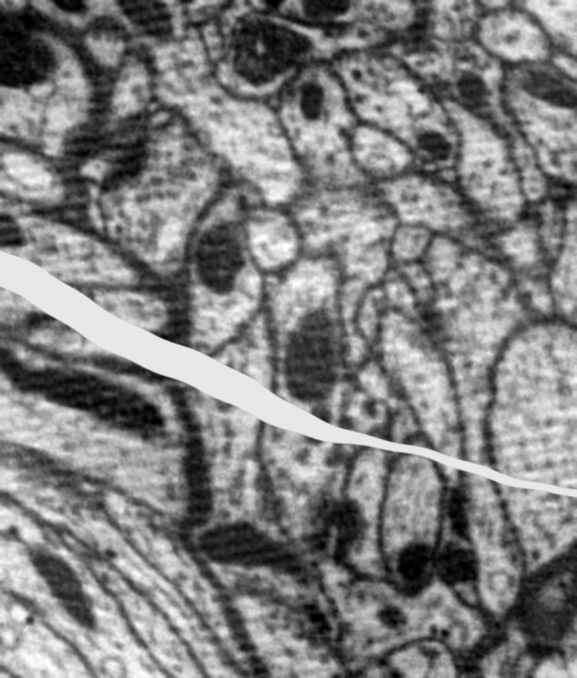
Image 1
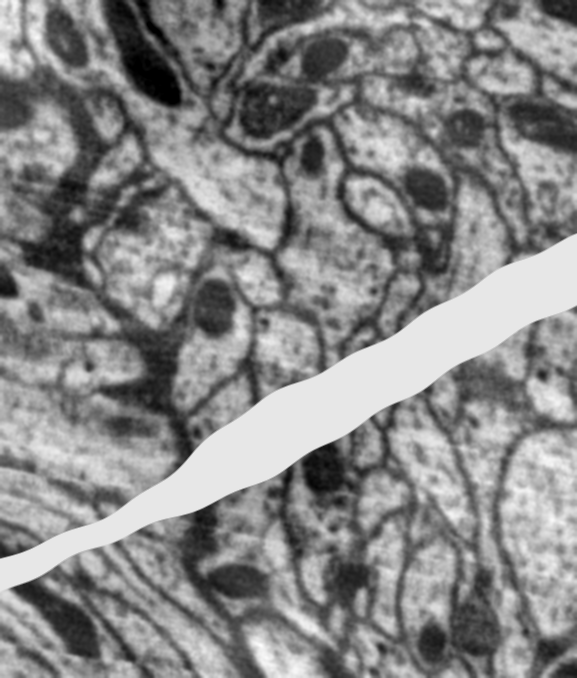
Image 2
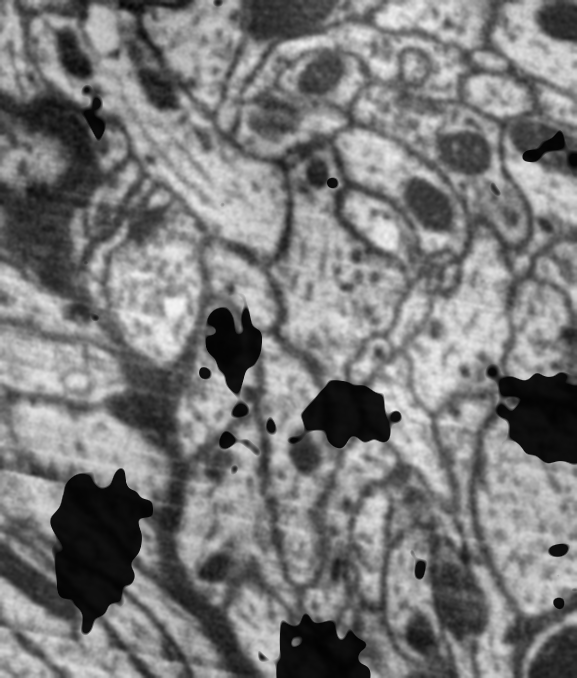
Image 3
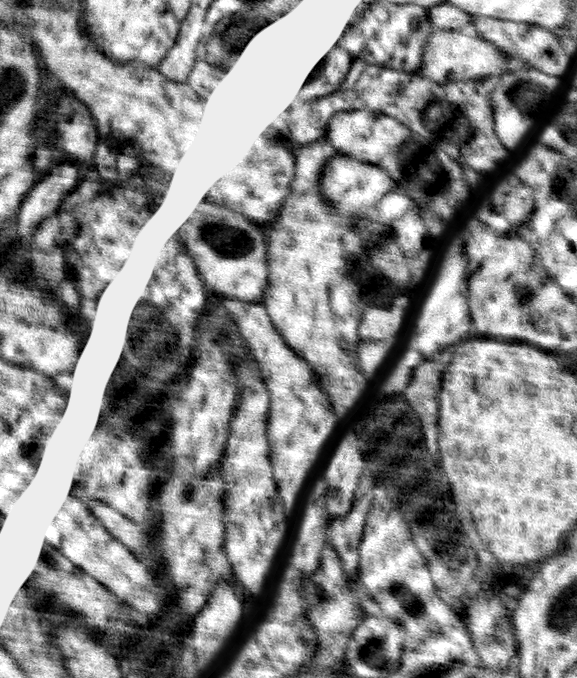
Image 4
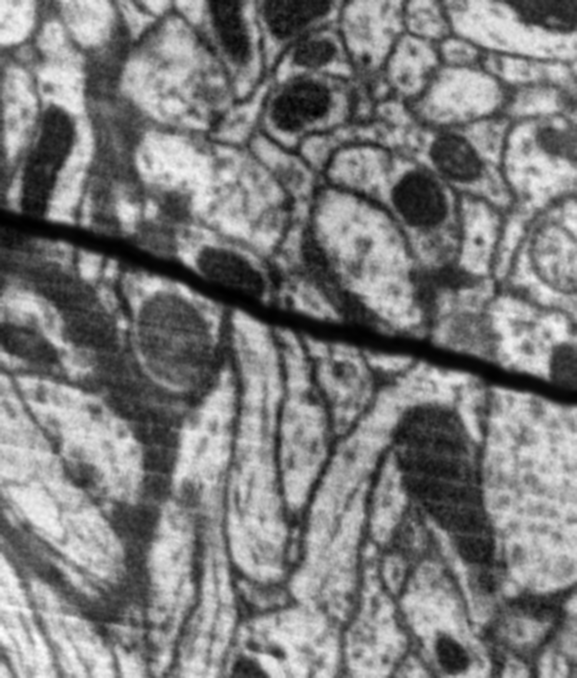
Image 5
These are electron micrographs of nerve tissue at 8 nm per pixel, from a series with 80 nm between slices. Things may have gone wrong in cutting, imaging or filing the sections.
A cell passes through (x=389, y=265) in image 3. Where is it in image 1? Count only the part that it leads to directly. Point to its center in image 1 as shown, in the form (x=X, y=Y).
(x=342, y=215)

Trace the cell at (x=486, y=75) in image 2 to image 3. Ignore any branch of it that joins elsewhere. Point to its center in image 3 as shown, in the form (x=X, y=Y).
(x=502, y=96)

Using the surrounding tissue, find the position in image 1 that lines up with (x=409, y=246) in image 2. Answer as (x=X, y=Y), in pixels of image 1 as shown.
(x=414, y=196)

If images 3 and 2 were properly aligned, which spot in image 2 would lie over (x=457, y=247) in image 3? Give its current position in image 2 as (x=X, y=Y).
(x=444, y=223)

